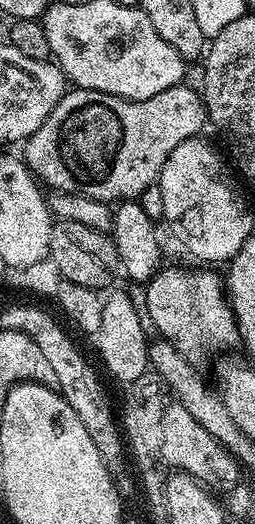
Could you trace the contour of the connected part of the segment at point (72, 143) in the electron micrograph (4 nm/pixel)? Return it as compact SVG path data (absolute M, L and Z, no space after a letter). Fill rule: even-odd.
M185 84L168 87L168 91L160 91L160 95L152 95L152 99L144 99L143 101L129 101L123 97L108 95L104 91L92 91L91 89L74 87L65 93L60 99L60 103L56 103L56 107L52 107L52 115L48 115L48 119L44 119L44 123L40 123L38 130L26 138L24 142L24 148L26 148L24 160L27 169L34 174L35 178L47 190L60 193L75 193L76 195L84 195L88 199L96 199L107 203L132 201L137 199L149 185L157 182L158 176L162 174L162 168L168 159L168 155L172 155L172 151L176 151L176 147L180 147L180 143L184 143L184 139L199 136L203 132L202 128L207 128L207 125L206 104L202 102L201 92L197 88L190 88Z

